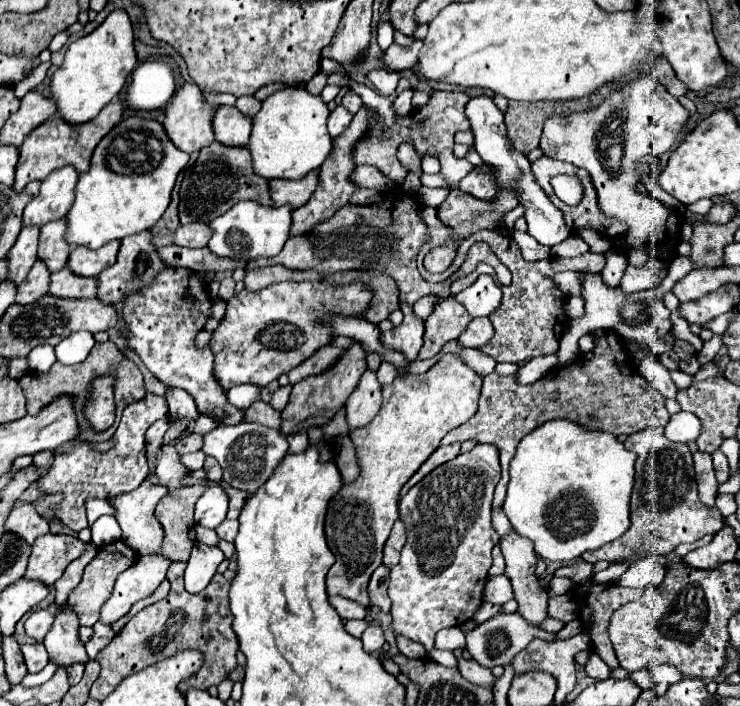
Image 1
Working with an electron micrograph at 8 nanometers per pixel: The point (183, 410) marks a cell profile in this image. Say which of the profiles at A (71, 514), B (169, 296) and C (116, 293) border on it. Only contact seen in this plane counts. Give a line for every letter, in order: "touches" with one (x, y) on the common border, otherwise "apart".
A: touches (168, 407)
B: touches (188, 392)
C: apart

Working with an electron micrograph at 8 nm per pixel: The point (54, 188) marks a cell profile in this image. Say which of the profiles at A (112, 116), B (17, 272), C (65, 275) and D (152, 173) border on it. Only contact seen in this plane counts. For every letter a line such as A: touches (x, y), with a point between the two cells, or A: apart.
A: touches (59, 168)
B: touches (31, 224)
C: apart
D: touches (74, 194)

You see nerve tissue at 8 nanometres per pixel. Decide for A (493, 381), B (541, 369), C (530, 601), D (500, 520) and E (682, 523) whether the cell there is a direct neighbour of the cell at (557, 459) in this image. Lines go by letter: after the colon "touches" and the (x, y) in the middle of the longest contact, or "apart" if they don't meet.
A: touches (536, 429)
B: apart
C: touches (527, 539)
D: touches (507, 519)
E: touches (629, 506)

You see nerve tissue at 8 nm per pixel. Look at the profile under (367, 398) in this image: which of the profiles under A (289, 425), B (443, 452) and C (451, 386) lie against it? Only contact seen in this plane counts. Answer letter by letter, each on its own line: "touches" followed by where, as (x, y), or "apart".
A: touches (355, 386)
B: apart
C: touches (375, 414)

